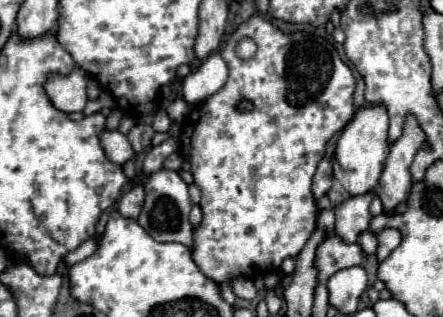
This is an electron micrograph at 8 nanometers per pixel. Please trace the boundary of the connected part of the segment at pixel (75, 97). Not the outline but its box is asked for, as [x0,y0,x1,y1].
[46,68,88,112]

